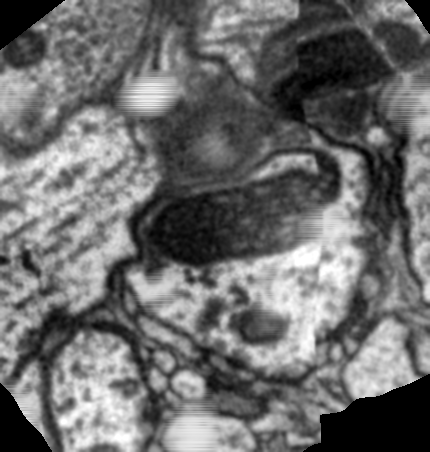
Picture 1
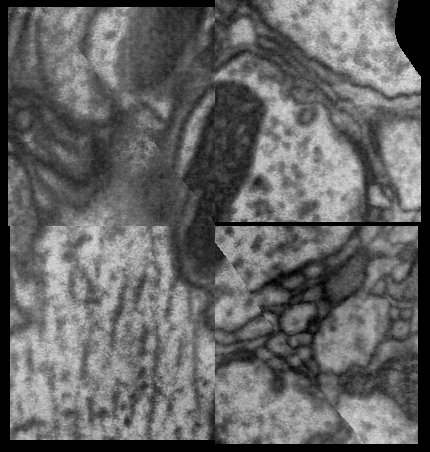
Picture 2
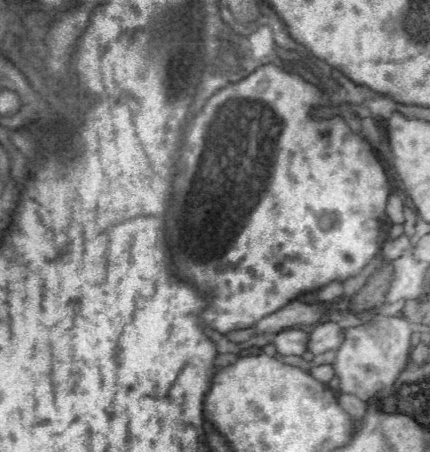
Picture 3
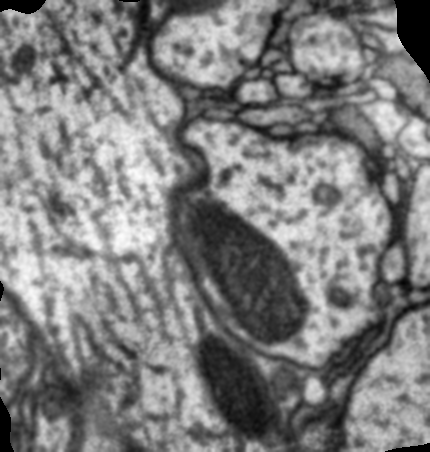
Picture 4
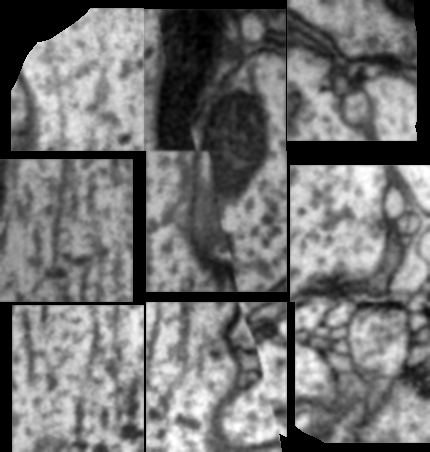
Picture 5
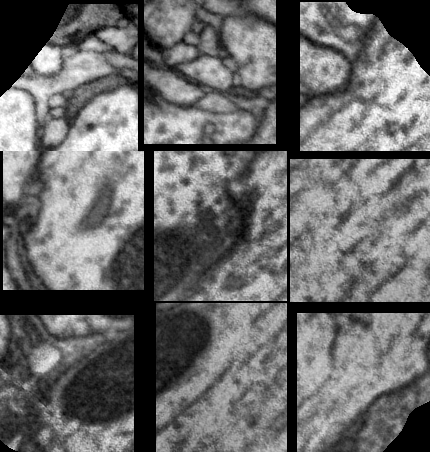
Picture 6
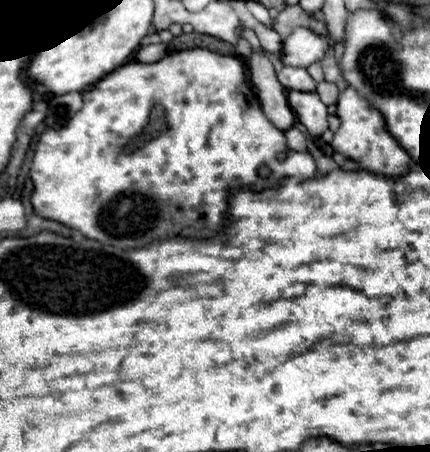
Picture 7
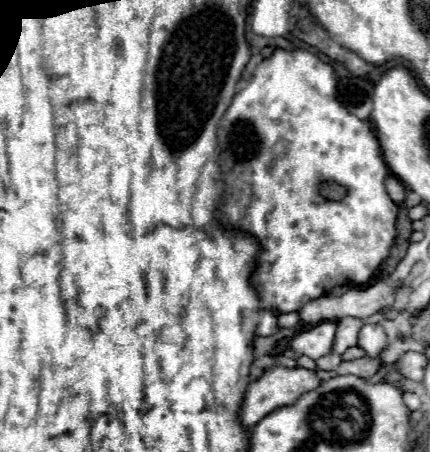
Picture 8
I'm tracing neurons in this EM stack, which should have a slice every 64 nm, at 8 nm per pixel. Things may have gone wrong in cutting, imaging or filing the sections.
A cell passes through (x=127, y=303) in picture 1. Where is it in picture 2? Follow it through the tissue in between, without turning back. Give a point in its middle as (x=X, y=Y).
(x=220, y=337)

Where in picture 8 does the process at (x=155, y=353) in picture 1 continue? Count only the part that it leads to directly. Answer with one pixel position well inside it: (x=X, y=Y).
(x=317, y=343)

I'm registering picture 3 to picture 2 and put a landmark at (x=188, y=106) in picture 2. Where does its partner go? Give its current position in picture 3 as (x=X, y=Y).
(x=189, y=110)

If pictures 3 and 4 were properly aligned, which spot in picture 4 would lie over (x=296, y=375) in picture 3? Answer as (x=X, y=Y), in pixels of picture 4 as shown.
(x=246, y=59)

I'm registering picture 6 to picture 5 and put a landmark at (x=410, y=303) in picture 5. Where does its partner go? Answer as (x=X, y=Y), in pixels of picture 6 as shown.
(x=128, y=28)

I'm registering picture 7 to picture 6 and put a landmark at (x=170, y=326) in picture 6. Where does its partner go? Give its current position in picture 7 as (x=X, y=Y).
(x=109, y=268)

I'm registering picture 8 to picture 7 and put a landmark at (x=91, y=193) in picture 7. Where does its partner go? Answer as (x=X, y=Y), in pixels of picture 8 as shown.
(x=271, y=111)

